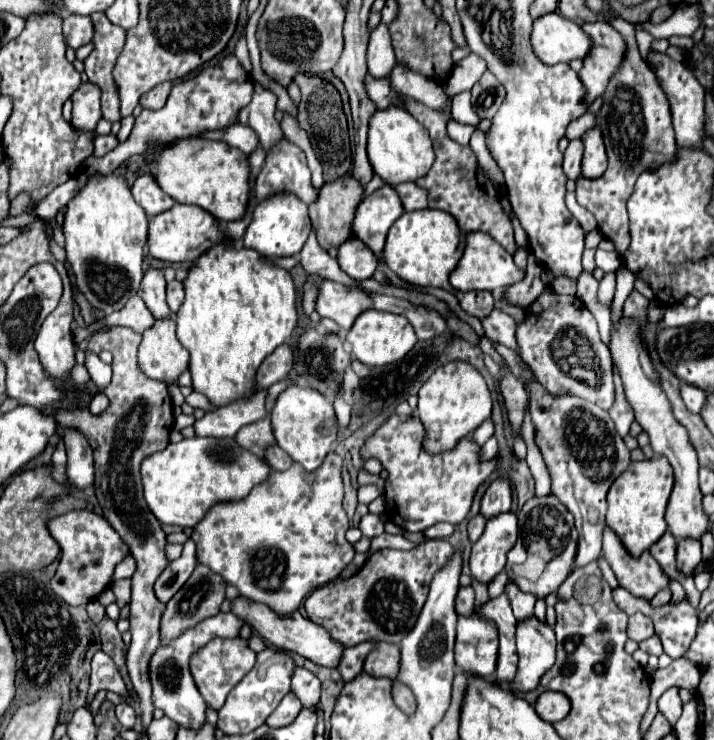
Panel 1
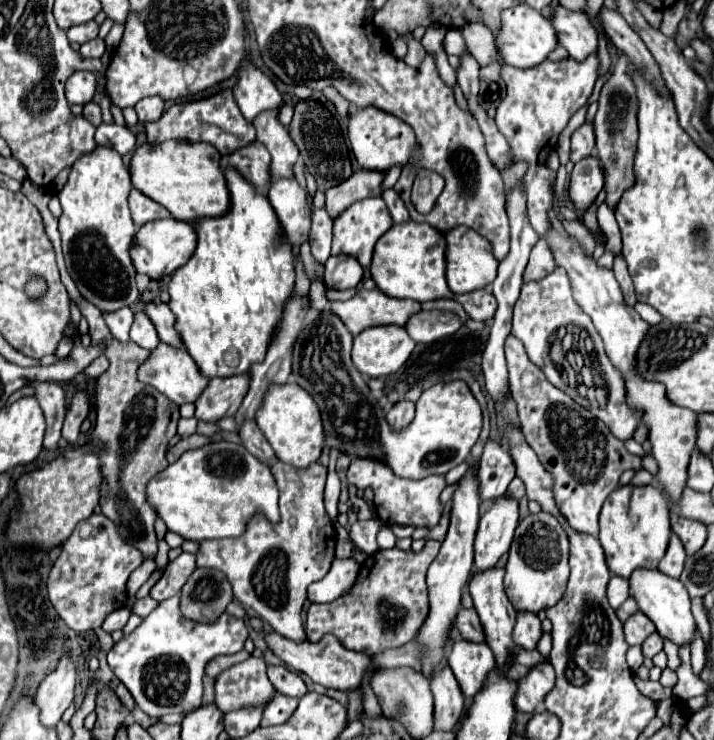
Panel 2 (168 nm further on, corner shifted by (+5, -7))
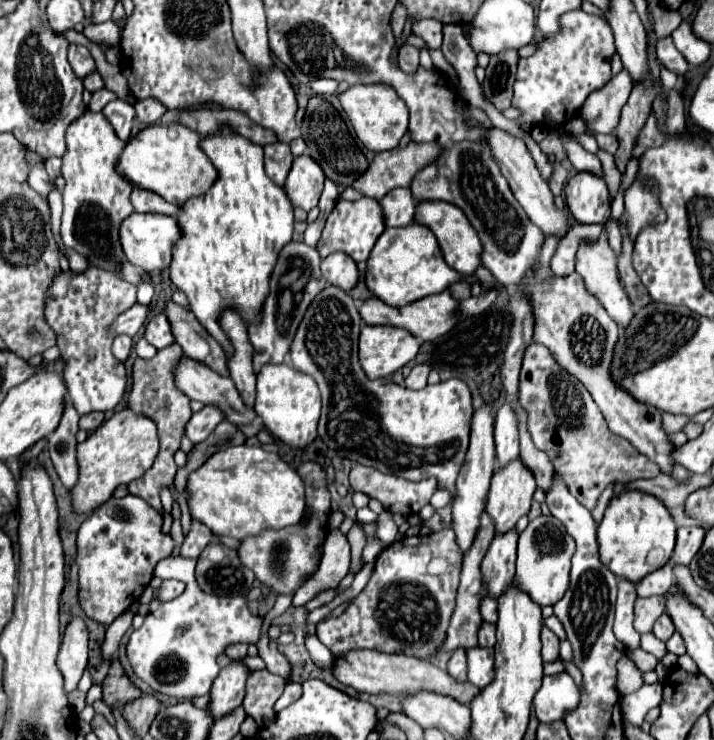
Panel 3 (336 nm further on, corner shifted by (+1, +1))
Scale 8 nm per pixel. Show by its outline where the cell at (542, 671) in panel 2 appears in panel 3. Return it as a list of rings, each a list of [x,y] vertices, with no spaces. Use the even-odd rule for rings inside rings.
[[[569,673],[551,677],[545,675],[541,689],[533,699],[533,705],[541,723],[563,721],[563,715],[567,711],[575,711],[575,705],[579,705],[579,687]]]

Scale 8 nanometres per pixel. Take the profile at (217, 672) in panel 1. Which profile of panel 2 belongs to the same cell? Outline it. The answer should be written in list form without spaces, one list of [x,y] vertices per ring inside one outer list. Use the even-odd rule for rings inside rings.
[[[249,657],[221,671],[215,679],[215,705],[227,713],[245,705],[269,703],[275,689],[267,679],[267,665],[263,659]]]

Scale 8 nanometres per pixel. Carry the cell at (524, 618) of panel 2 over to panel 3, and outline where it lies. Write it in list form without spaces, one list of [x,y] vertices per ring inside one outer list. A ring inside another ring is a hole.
[[[543,627],[541,631],[541,641],[543,641],[543,659],[549,663],[549,661],[555,661],[559,657],[559,639],[553,631],[549,631],[547,627]]]

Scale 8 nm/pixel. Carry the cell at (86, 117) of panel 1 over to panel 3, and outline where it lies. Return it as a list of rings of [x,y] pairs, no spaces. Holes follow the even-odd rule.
[[[71,43],[71,47],[69,47],[69,63],[81,79],[95,69],[95,61],[93,61],[89,49],[83,45],[75,45],[75,43]]]

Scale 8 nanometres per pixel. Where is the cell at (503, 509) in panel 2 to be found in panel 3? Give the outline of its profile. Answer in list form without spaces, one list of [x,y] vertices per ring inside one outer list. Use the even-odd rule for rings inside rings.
[[[515,459],[515,463],[507,463],[507,467],[497,467],[491,479],[491,489],[487,495],[487,513],[495,521],[495,531],[505,533],[515,527],[521,515],[525,515],[531,507],[531,499],[535,493],[535,475],[531,475],[531,469],[521,461]]]

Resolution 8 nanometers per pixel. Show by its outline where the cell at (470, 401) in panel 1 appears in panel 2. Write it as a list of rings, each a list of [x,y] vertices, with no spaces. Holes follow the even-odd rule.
[[[323,311],[311,325],[307,325],[299,333],[295,347],[293,347],[293,379],[319,405],[327,445],[337,447],[351,457],[375,457],[379,461],[385,461],[395,471],[395,475],[407,477],[407,479],[443,475],[455,465],[459,465],[461,461],[465,461],[471,447],[479,439],[481,425],[483,425],[481,405],[473,397],[469,385],[465,381],[449,381],[449,383],[439,383],[439,385],[425,389],[417,401],[413,423],[405,431],[395,433],[385,420],[379,403],[367,395],[369,391],[367,381],[351,361],[351,343],[353,343],[353,335],[347,331],[347,327],[333,313]]]

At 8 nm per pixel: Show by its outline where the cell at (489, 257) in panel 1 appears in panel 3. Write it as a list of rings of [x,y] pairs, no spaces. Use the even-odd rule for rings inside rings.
[[[421,201],[417,203],[415,207],[415,217],[413,221],[419,223],[419,225],[425,225],[433,231],[433,235],[437,237],[439,241],[439,247],[443,251],[443,257],[447,261],[449,267],[453,267],[455,271],[459,271],[461,275],[473,275],[477,267],[481,267],[481,241],[479,241],[479,235],[477,231],[471,227],[469,219],[465,217],[465,213],[451,205],[451,203],[445,203],[445,201]]]

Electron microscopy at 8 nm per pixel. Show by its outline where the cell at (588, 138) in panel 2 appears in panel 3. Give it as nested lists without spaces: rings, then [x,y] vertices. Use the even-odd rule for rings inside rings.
[[[623,69],[617,73],[605,87],[593,91],[587,97],[587,103],[581,107],[581,117],[587,119],[591,131],[595,133],[613,133],[619,123],[621,107],[627,103],[633,87],[631,75]]]

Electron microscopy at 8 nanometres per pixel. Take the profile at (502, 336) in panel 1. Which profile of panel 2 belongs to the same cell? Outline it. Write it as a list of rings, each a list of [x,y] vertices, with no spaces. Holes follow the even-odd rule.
[[[513,335],[507,337],[505,357],[511,397],[517,403],[523,435],[531,449],[537,453],[543,467],[547,467],[555,479],[553,495],[561,515],[575,531],[597,537],[599,511],[603,501],[619,487],[619,477],[623,471],[641,469],[641,459],[629,453],[623,447],[623,441],[615,439],[605,423],[595,419],[569,395],[553,387],[545,379],[543,371],[529,361],[523,343],[519,343],[519,339]]]

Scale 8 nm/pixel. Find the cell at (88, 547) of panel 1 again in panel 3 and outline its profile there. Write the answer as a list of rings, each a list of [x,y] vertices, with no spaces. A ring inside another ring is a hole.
[[[127,495],[127,497],[121,497],[121,499],[111,497],[109,501],[105,501],[99,509],[95,509],[95,511],[83,521],[83,525],[81,525],[81,529],[79,529],[79,535],[77,535],[77,565],[79,565],[79,599],[81,599],[81,605],[83,605],[83,611],[85,611],[87,617],[95,619],[97,623],[101,623],[101,625],[105,625],[105,627],[109,627],[121,613],[125,613],[125,611],[141,597],[143,589],[145,589],[145,587],[149,585],[149,581],[153,579],[155,565],[157,565],[161,559],[169,557],[169,555],[173,553],[173,547],[175,547],[175,541],[173,541],[171,533],[165,535],[165,533],[161,531],[161,527],[163,527],[163,515],[161,515],[159,511],[155,511],[149,503],[143,503],[143,499],[139,499],[139,497],[135,497],[135,495]]]

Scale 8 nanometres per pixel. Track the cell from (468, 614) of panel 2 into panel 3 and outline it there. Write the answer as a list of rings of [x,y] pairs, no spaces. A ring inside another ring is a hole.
[[[483,623],[479,631],[479,647],[493,647],[495,645],[495,625]]]

